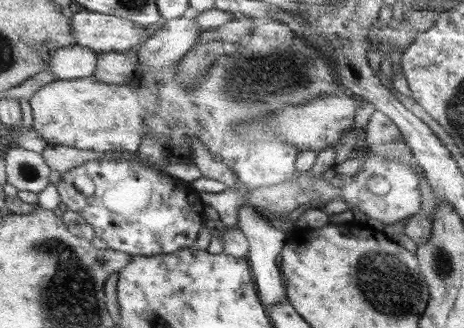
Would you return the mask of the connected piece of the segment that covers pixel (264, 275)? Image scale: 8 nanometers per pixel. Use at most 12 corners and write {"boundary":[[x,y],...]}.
{"boundary":[[250,205],[237,227],[247,258],[259,297],[269,309],[287,300],[277,259],[288,234]]}

